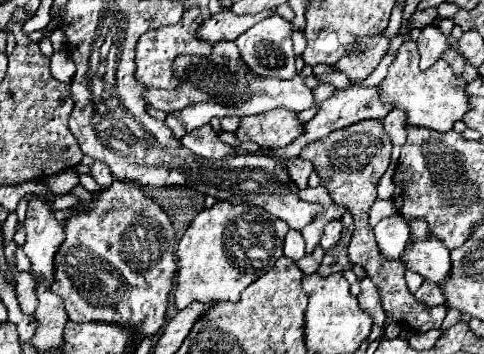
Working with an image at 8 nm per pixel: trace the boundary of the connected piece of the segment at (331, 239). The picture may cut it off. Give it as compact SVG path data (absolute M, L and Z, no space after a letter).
M340 220L330 222L330 224L324 228L324 234L322 234L320 246L322 246L324 250L330 250L330 248L340 240L340 232L342 232L342 222L340 222Z

